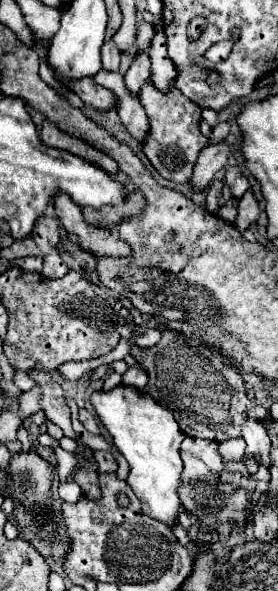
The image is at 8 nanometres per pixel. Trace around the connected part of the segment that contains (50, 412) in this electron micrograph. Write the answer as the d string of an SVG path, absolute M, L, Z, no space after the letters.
M32 369L32 371L28 371L28 375L40 387L40 407L42 407L46 419L56 423L64 431L66 437L76 439L74 429L72 429L72 421L70 421L70 409L64 401L62 387L50 375L46 375L44 371Z

